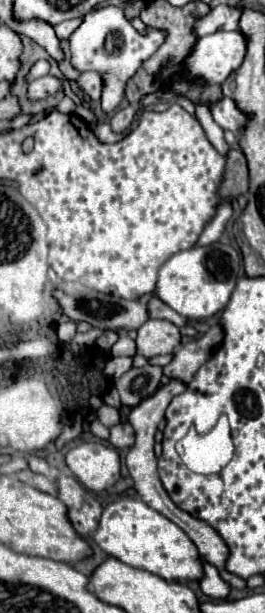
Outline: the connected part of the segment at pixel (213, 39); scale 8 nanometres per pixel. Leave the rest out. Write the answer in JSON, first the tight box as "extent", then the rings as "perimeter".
{"extent":[184,31,248,83],"perimeter":[[[216,31],[200,37],[184,63],[184,77],[202,77],[206,83],[224,83],[228,75],[242,65],[246,43],[248,39],[242,31]]]}

